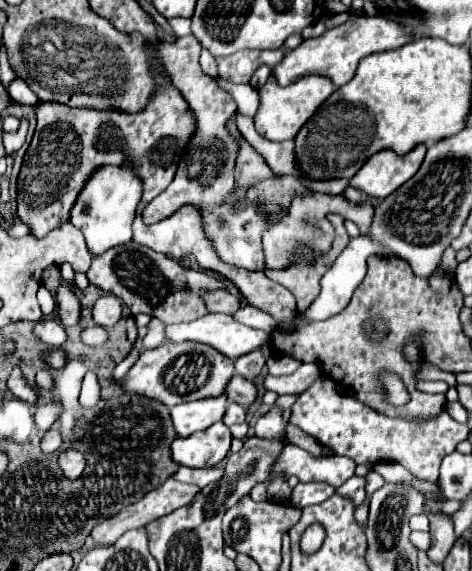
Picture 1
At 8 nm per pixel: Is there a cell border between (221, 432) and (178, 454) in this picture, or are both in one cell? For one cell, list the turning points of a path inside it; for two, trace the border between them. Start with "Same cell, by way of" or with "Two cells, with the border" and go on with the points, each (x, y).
Same cell, by way of (219, 431)

